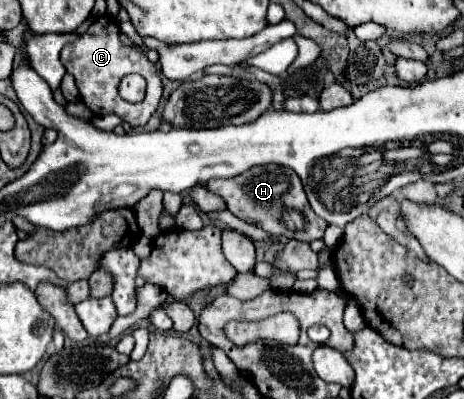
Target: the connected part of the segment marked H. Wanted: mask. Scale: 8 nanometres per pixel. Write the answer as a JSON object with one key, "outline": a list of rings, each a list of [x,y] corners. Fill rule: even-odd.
{"outline":[[[281,165],[251,167],[249,171],[229,179],[211,179],[205,187],[207,191],[213,191],[215,195],[219,195],[235,217],[247,223],[257,223],[269,235],[311,243],[315,239],[321,239],[325,233],[327,223],[313,213],[305,197],[299,175],[287,167],[281,167]]]}

